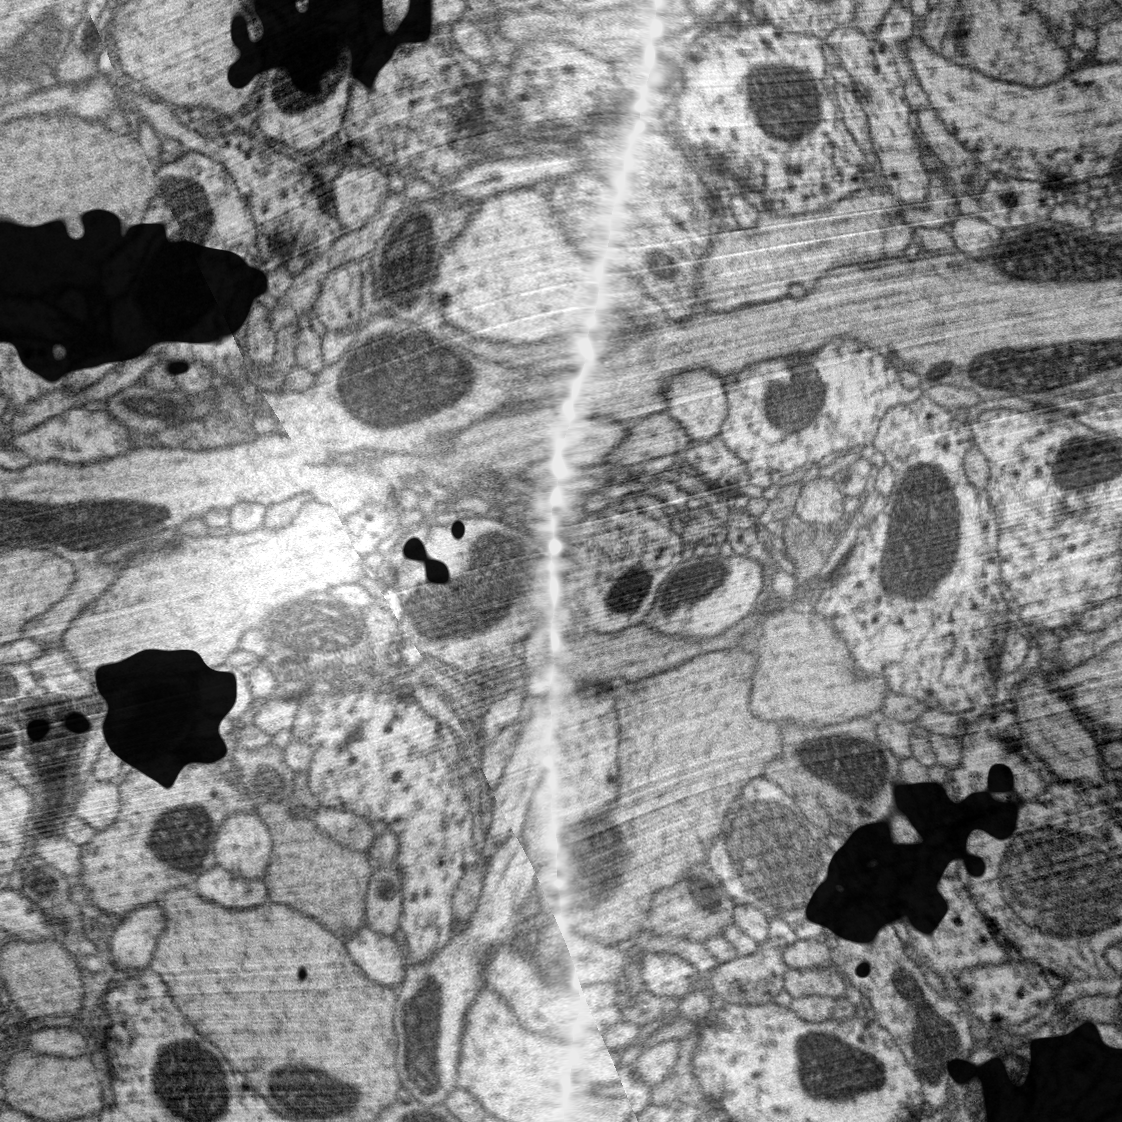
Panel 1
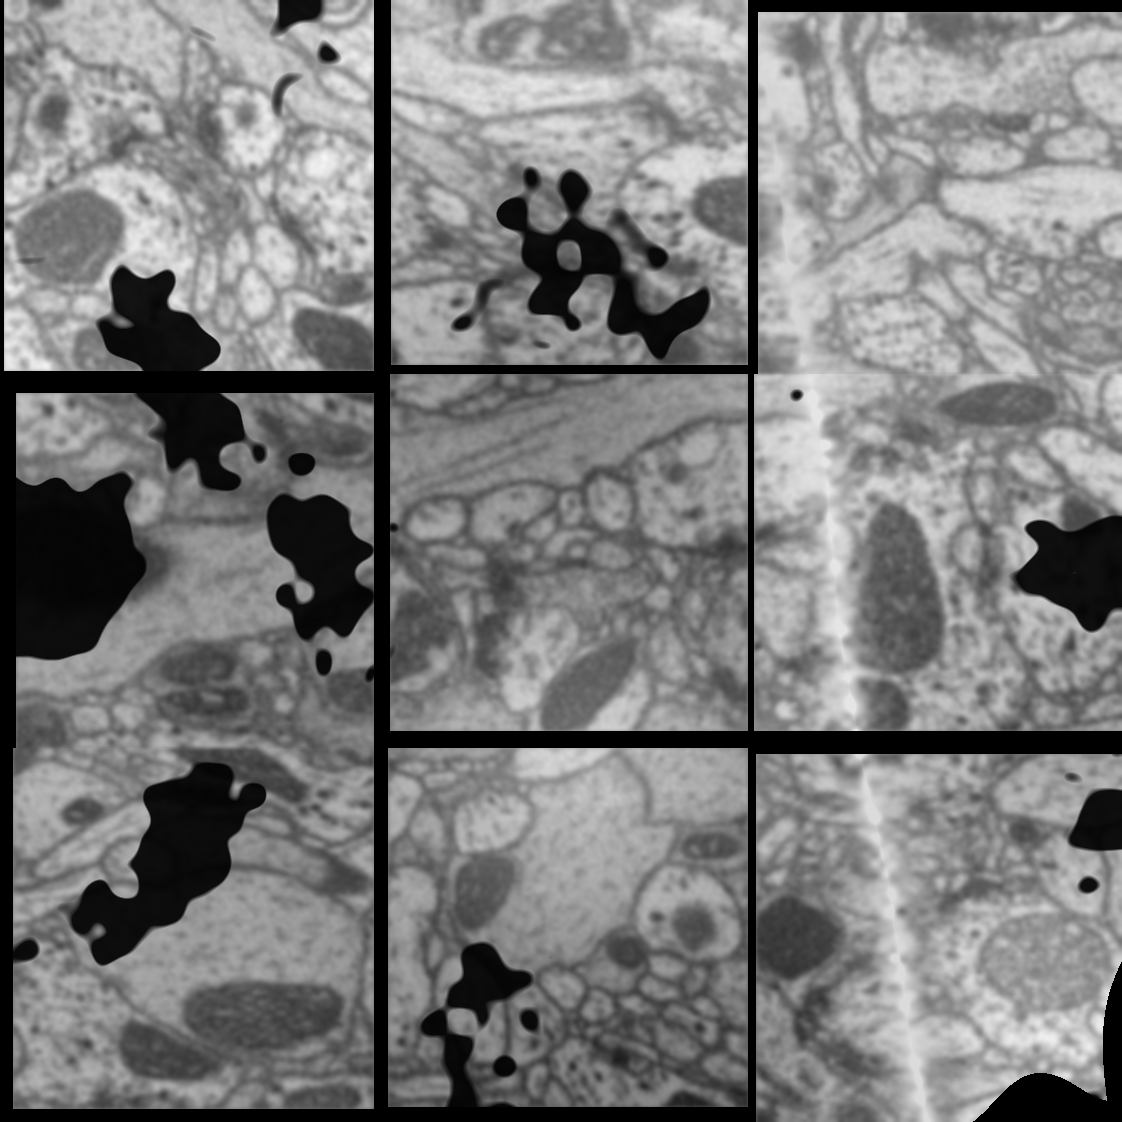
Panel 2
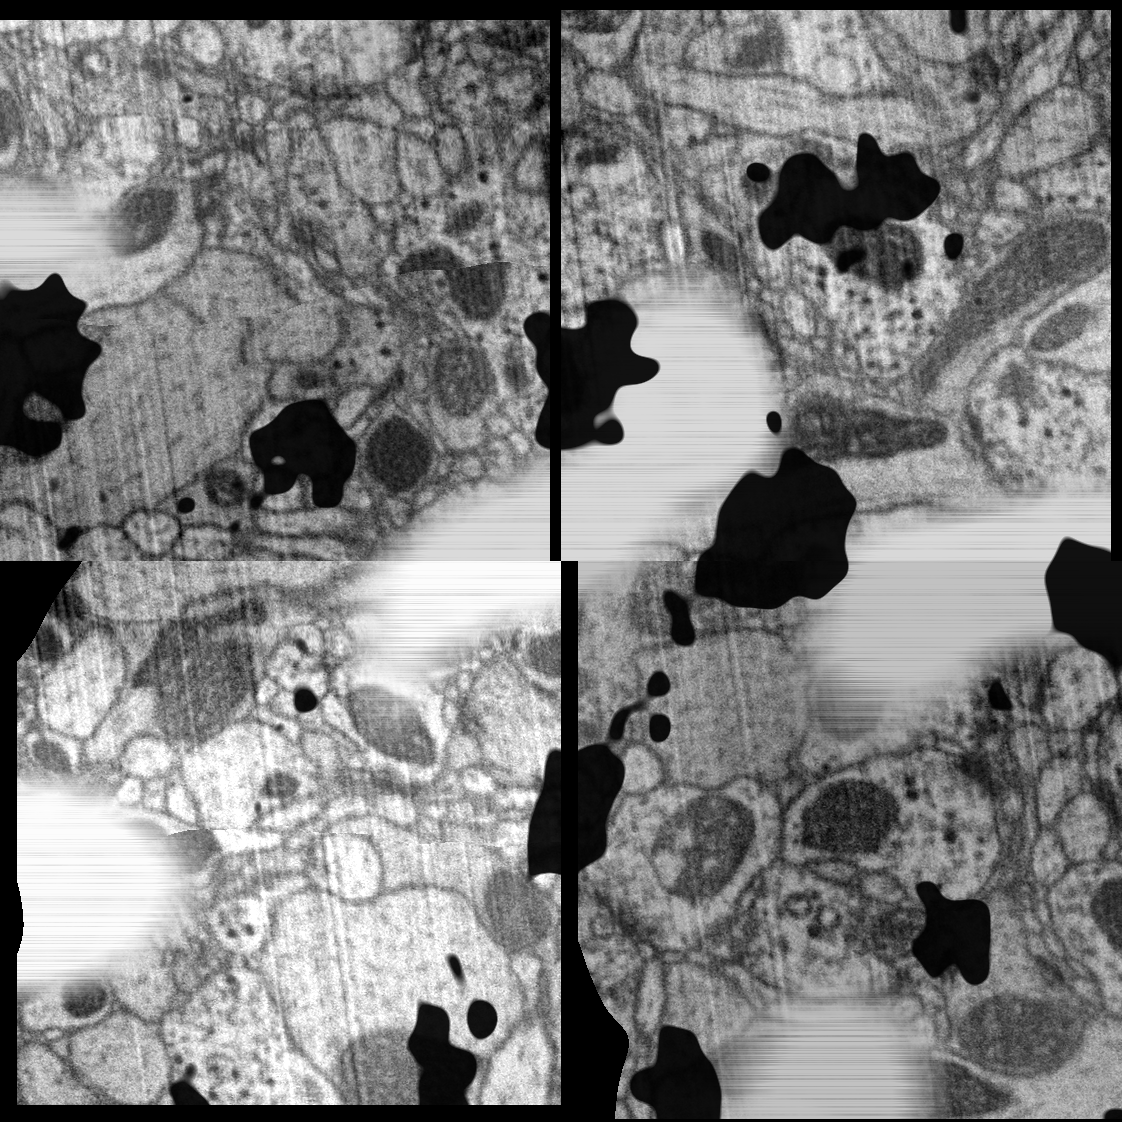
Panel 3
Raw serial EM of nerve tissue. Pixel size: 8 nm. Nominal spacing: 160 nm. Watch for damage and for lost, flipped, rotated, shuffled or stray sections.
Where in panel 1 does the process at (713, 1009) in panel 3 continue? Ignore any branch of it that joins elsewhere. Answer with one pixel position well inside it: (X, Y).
(7, 592)

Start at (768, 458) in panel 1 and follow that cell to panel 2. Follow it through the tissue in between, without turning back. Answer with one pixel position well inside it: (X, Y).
(727, 485)

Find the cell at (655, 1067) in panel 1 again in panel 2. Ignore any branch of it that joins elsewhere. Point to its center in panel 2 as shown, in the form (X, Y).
(557, 1100)

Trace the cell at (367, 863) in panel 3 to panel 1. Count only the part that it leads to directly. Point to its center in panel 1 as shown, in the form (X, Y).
(244, 849)

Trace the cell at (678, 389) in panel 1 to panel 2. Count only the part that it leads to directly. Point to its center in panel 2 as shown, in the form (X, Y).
(610, 501)

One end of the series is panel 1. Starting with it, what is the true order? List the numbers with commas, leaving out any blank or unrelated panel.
1, 2, 3

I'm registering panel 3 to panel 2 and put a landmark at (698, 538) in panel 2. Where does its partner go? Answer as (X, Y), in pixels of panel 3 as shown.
(282, 76)

